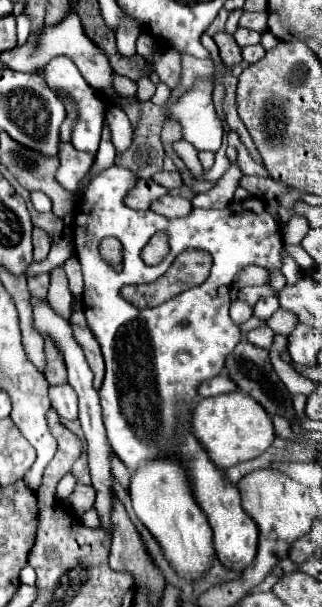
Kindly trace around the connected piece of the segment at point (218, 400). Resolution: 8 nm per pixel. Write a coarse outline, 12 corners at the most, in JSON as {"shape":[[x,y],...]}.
{"shape":[[241,394],[197,402],[193,432],[219,468],[261,456],[271,416]]}

